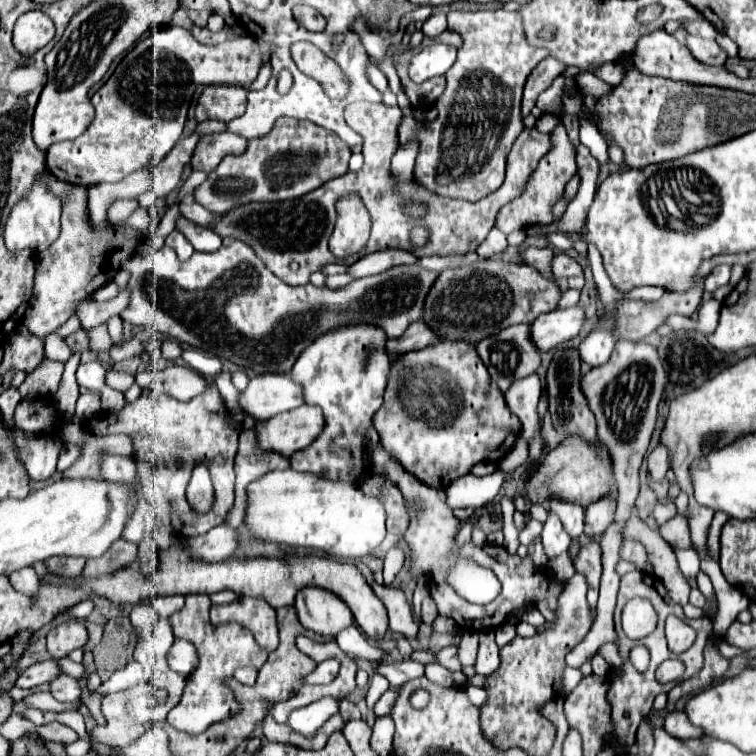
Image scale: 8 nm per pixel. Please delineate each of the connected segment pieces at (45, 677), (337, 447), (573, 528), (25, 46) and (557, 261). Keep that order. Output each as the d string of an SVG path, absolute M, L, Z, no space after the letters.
M47 660L47 662L39 662L29 666L17 680L17 686L21 688L35 688L39 684L47 684L53 682L57 676L61 676L61 668L55 660Z
M359 324L327 332L301 352L291 370L291 380L303 388L305 404L315 404L323 410L325 428L307 448L289 458L293 470L357 484L357 476L369 458L365 432L373 426L373 416L383 404L391 366L385 342L387 336L381 328Z
M551 500L549 508L559 514L567 534L571 538L579 538L583 534L583 508L579 504L567 504L561 500Z
M41 10L23 14L13 30L13 46L19 54L31 56L41 50L55 36L55 24Z
M555 254L553 258L553 274L557 280L567 280L573 276L583 276L583 268L577 260L569 258L567 254Z

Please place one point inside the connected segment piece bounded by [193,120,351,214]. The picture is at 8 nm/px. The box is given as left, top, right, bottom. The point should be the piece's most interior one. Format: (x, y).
(296, 157)

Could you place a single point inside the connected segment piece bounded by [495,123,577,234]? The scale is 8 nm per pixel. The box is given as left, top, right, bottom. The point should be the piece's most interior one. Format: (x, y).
(535, 206)

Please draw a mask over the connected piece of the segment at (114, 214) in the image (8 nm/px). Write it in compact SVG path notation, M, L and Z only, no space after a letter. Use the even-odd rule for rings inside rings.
M119 200L119 202L111 204L111 208L109 208L109 222L111 222L111 224L119 224L119 222L125 220L137 206L139 206L137 200Z

